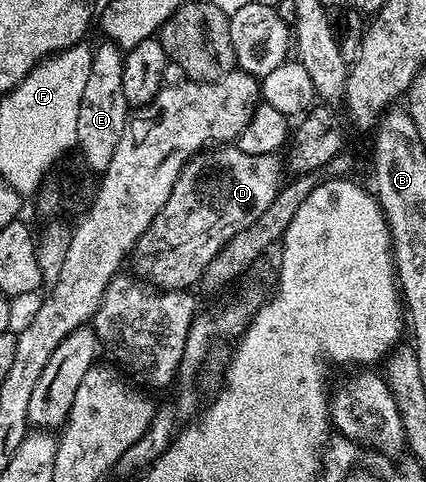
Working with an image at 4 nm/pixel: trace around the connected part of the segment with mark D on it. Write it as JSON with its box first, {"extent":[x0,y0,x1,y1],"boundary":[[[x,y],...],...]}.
{"extent":[136,146,284,292],"boundary":[[[215,146],[209,150],[203,150],[190,160],[187,160],[180,178],[176,178],[176,186],[172,186],[172,194],[168,194],[168,202],[164,202],[164,210],[160,210],[160,214],[156,214],[152,226],[148,226],[145,234],[138,239],[138,247],[136,249],[136,257],[138,256],[137,275],[149,281],[154,288],[168,292],[189,289],[192,286],[189,284],[197,285],[202,279],[204,270],[220,254],[220,250],[224,250],[224,246],[228,246],[228,242],[232,242],[232,238],[236,238],[236,234],[240,234],[242,230],[248,230],[248,226],[252,226],[252,222],[256,222],[260,218],[260,214],[264,214],[264,210],[268,210],[268,206],[272,206],[272,202],[278,197],[278,191],[281,190],[284,183],[284,177],[282,177],[284,160],[283,157],[282,160],[280,157],[281,155],[273,152],[253,156],[252,154],[244,154],[236,146]]]}

